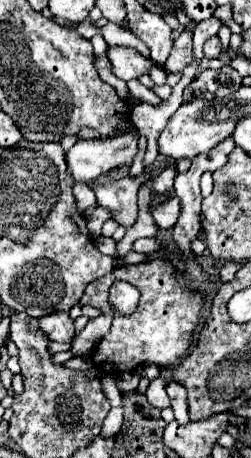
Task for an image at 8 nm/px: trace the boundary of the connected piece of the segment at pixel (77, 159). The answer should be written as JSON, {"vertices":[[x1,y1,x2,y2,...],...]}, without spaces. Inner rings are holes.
{"vertices":[[134,131,112,139,80,139,66,151,68,173,76,181,90,183,96,175,118,165,130,165,138,151,138,135]]}

